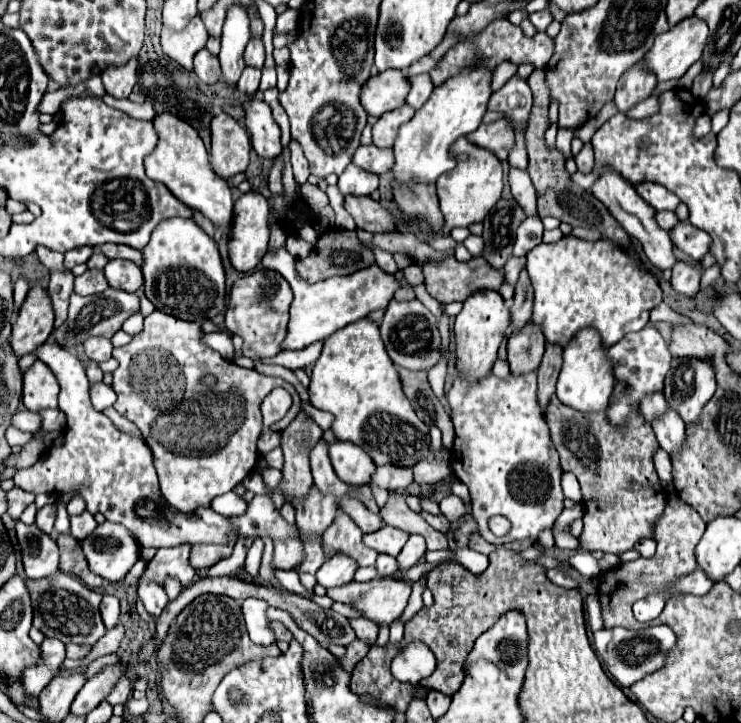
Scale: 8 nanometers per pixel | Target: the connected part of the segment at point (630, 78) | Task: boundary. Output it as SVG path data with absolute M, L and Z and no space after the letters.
M633 65L619 79L613 103L615 103L619 113L627 113L637 103L641 103L643 99L651 97L655 87L657 87L655 77L651 77L651 73L643 73L643 69L639 69L639 65Z

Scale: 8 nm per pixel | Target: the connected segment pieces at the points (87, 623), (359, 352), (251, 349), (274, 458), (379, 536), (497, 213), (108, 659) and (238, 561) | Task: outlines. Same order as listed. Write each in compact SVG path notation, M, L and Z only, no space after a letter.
M55 573L43 581L27 581L33 599L33 625L45 635L61 639L63 643L89 643L95 645L105 635L99 603L101 593L89 589L79 579L67 573Z
M359 319L325 339L321 357L313 367L309 395L313 407L321 411L329 411L335 417L331 425L335 439L351 441L363 447L363 451L373 459L375 465L395 465L409 469L417 461L421 461L425 453L429 453L429 427L415 415L411 403L403 395L403 389L397 379L397 369L393 361L387 357L377 325L369 319Z
M271 269L253 271L247 277L241 277L233 283L227 301L225 325L231 333L243 339L241 353L245 357L263 359L263 357L275 357L277 353L283 351L281 343L287 337L291 301L293 301L293 293L289 283Z
M277 447L277 449L269 451L269 453L265 453L265 455L263 455L263 459L267 461L267 465L269 465L269 467L281 469L281 467L283 467L283 451L281 451L281 447Z
M385 525L379 531L365 535L363 543L369 545L369 547L373 547L377 553L385 553L385 555L397 557L399 551L403 549L403 545L407 543L407 539L409 539L409 535L403 533L401 529Z
M501 199L491 211L489 215L483 219L483 241L485 241L485 249L481 253L481 257L493 267L497 269L497 261L505 263L505 259L499 259L499 253L507 253L509 257L509 249L515 243L515 229L517 225L523 221L523 211L519 209L519 205L515 205L513 199Z
M103 655L103 657L99 657L99 659L95 659L89 667L87 667L87 671L85 671L85 675L87 677L93 677L103 665L107 665L107 663L117 663L119 661L119 657L117 655Z
M240 537L234 547L231 557L220 561L209 569L206 578L219 577L235 574L244 566L245 556L243 555L243 537Z

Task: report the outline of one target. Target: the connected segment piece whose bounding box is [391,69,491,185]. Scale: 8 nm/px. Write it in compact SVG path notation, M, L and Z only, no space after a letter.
M465 69L459 73L459 77L451 77L447 83L439 85L433 89L429 101L415 111L415 117L401 125L395 143L393 143L393 153L395 153L395 165L391 169L393 181L407 185L407 183L435 183L439 175L451 171L459 155L451 153L451 145L467 133L473 133L481 119L483 113L487 111L487 101L491 97L491 71L489 69Z

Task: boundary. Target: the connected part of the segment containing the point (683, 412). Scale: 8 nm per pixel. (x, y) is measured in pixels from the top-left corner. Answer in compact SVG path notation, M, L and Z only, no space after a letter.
M673 359L671 371L665 377L665 401L677 411L685 425L697 425L701 411L715 393L715 375L707 361Z

